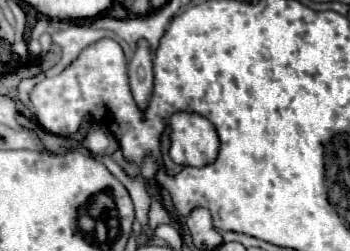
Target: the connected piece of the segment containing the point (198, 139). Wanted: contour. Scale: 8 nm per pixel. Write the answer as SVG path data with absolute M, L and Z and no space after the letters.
M175 114L171 118L169 156L175 164L205 166L215 160L219 138L209 120L197 114Z

